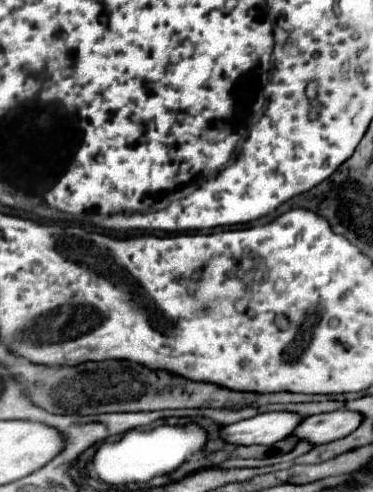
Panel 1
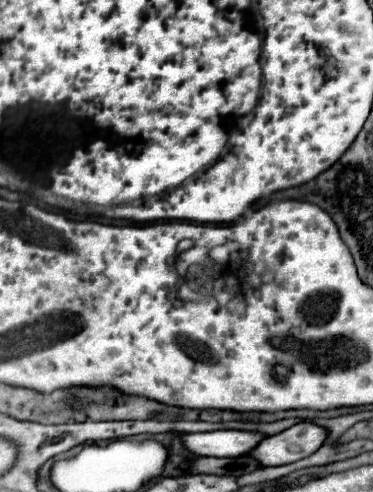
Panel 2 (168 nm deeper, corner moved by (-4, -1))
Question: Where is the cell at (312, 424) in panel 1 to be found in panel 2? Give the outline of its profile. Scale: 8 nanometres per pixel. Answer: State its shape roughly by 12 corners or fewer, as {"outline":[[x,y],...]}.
{"outline":[[300,422],[262,438],[246,456],[260,466],[290,464],[316,452],[324,428]]}

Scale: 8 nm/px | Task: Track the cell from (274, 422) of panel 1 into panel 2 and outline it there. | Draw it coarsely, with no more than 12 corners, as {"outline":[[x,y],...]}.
{"outline":[[218,430],[182,434],[196,456],[238,458],[264,438],[258,432]]}

